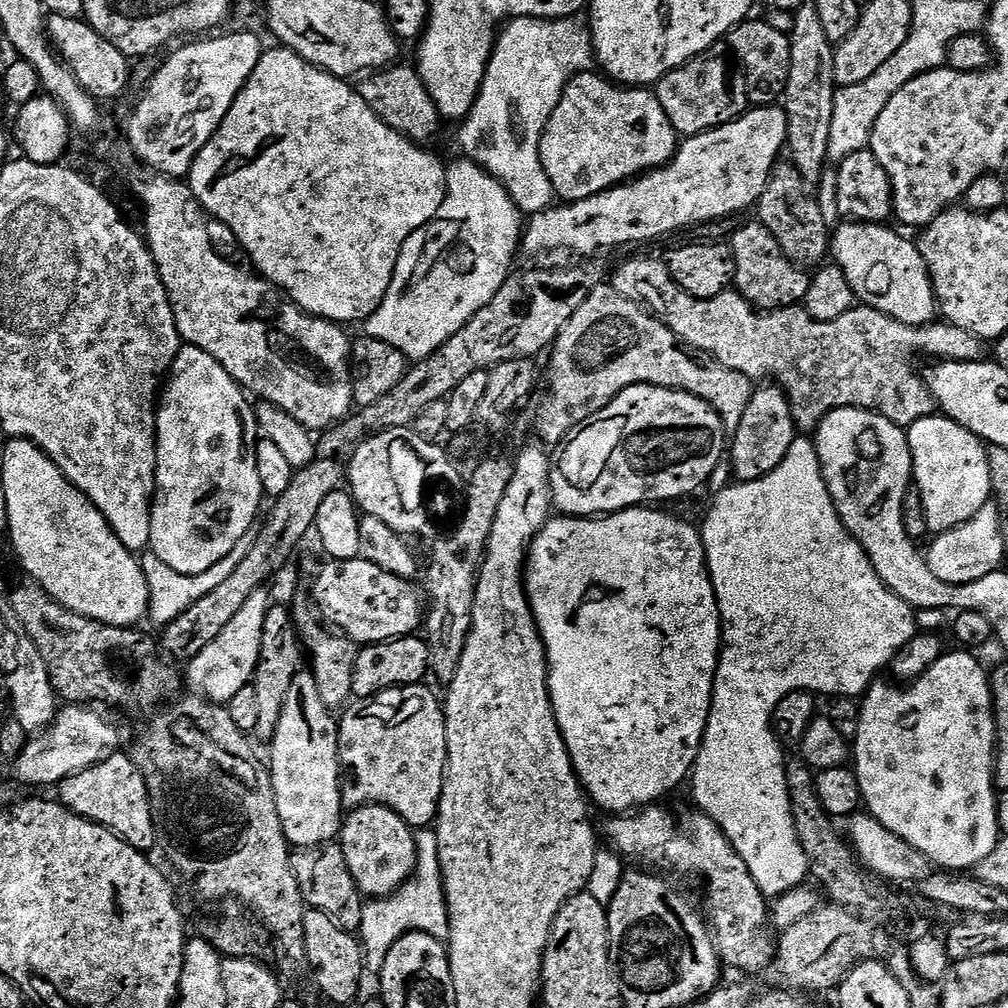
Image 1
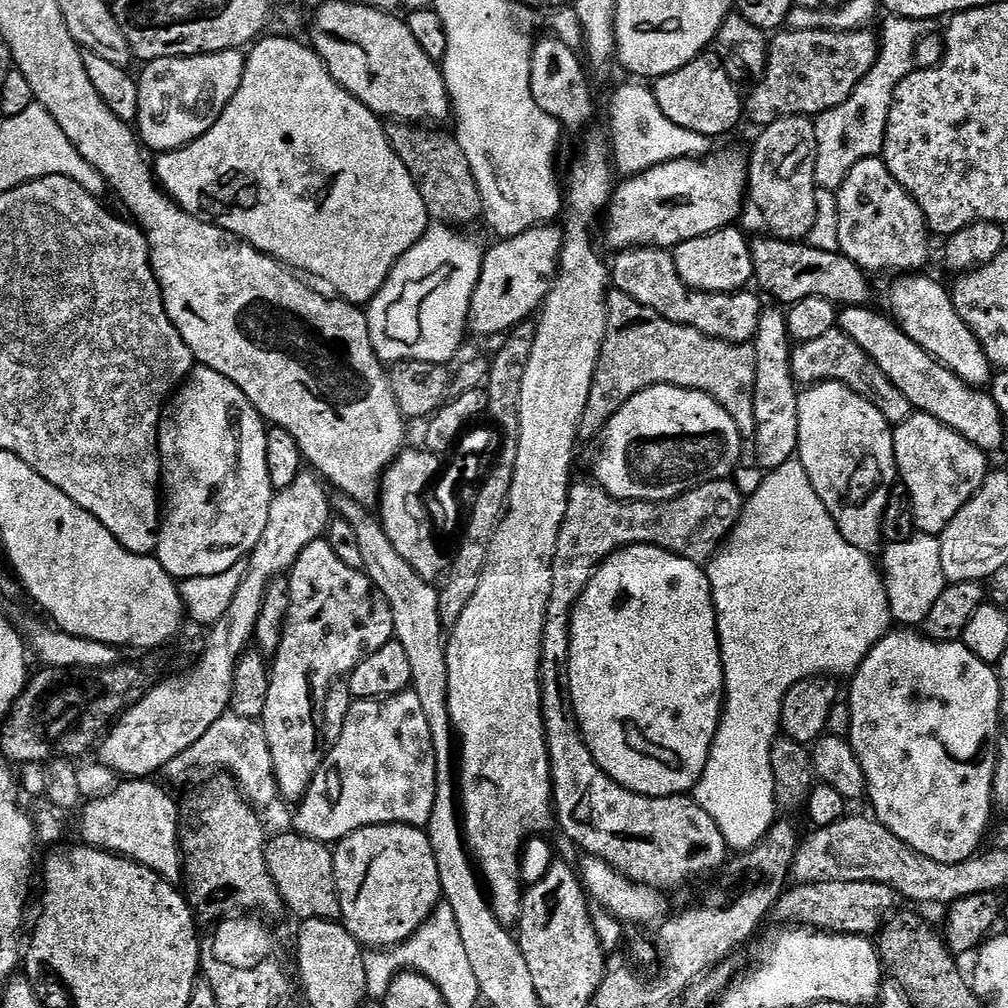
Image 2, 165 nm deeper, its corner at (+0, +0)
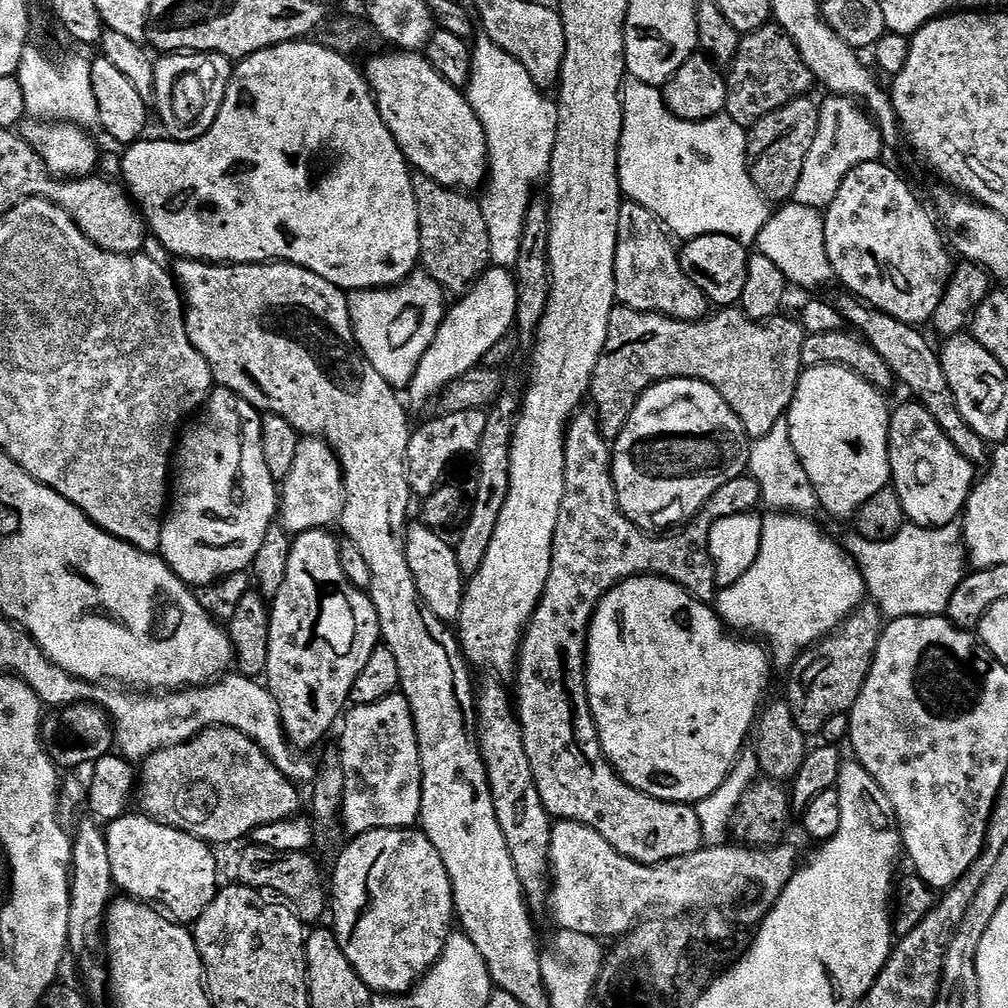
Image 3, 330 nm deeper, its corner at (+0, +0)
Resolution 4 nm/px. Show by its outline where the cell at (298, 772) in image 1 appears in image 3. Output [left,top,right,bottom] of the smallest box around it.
[266,528,382,750]

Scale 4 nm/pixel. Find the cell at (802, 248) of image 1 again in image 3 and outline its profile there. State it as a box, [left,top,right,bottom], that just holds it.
[748,98,820,202]

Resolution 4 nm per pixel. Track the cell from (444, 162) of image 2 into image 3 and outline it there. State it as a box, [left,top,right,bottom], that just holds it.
[412,172,492,294]

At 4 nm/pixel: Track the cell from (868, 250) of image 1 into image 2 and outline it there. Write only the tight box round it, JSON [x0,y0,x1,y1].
[887,274,994,386]

